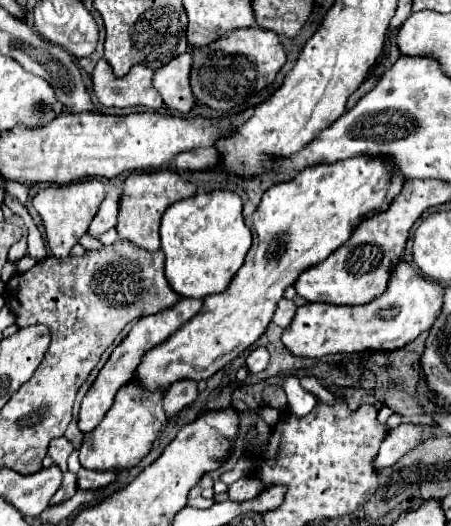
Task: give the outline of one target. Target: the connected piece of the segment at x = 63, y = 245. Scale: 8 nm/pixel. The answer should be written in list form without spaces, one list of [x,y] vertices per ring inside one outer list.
[[[81,180],[67,186],[49,186],[35,194],[31,202],[43,220],[43,226],[47,232],[47,244],[55,258],[69,256],[69,250],[87,232],[103,198],[105,198],[105,188],[103,188],[103,182],[99,180]]]

